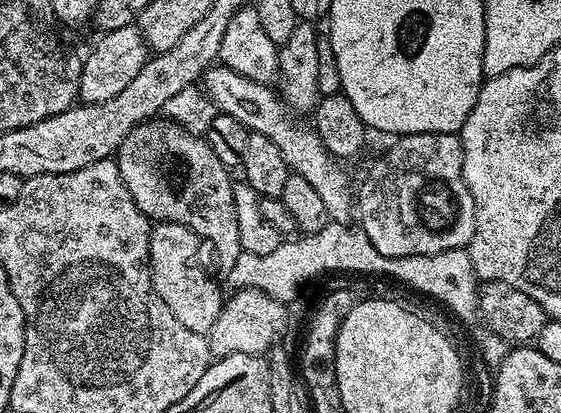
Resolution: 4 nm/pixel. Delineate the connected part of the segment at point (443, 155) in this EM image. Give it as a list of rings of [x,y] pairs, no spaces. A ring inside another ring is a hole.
[[[420,133],[403,135],[391,143],[356,191],[356,219],[368,241],[381,255],[393,259],[469,248],[476,209],[464,181],[461,138]]]

